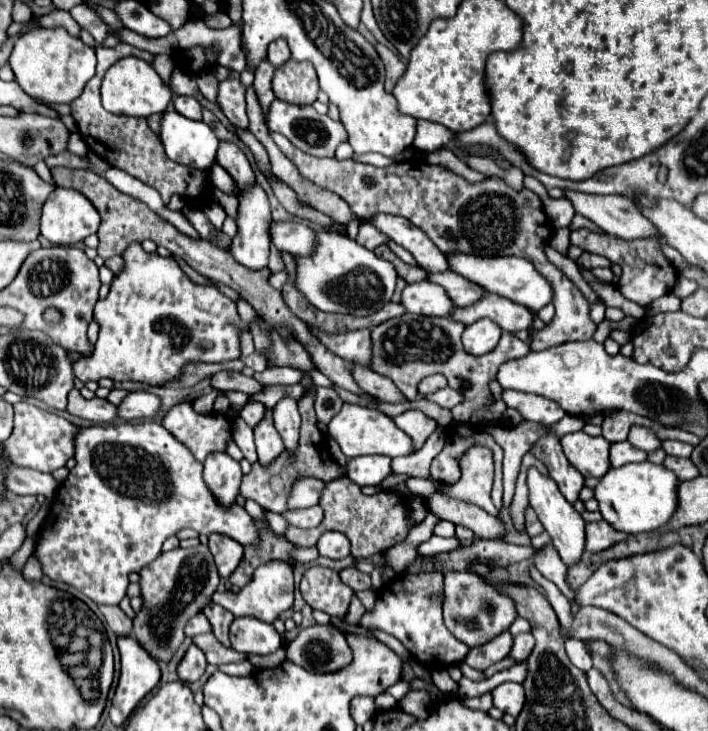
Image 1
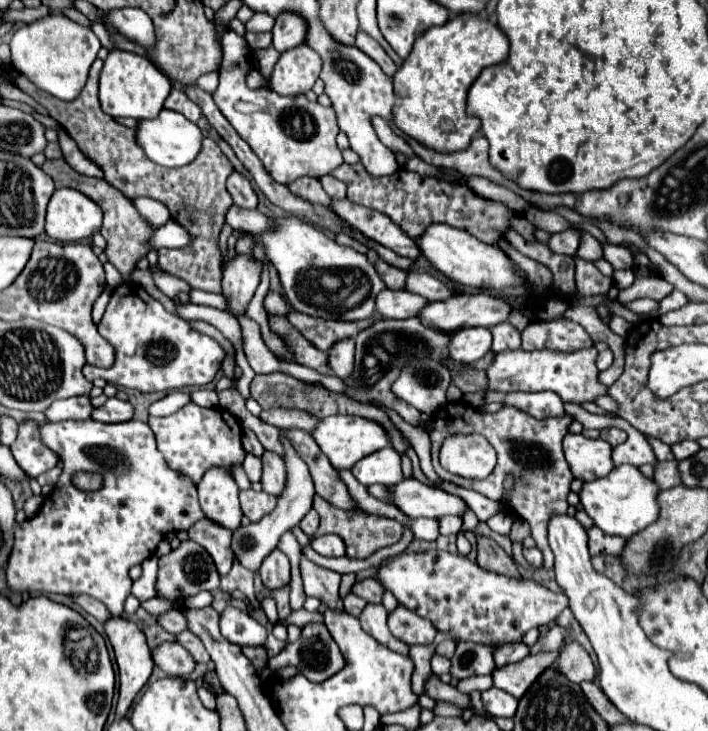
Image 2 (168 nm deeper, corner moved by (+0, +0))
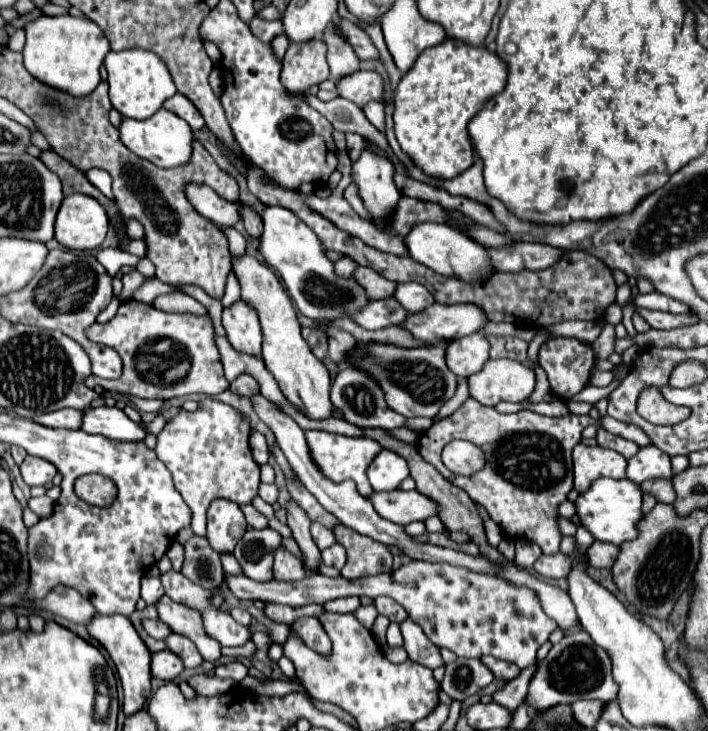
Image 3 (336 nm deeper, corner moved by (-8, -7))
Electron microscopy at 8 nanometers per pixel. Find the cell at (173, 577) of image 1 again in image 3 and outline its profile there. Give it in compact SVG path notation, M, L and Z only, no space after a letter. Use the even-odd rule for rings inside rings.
M190 538L184 544L186 550L186 560L182 566L182 574L202 586L208 592L218 592L220 586L224 584L224 570L220 564L220 556L216 550L210 548L206 538Z

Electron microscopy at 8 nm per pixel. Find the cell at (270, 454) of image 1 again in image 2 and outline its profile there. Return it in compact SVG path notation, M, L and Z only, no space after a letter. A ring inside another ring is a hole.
M266 451L264 457L262 457L262 463L264 463L264 469L262 469L262 491L270 493L270 495L282 495L284 487L286 487L286 467L284 467L284 461L272 453L272 451Z

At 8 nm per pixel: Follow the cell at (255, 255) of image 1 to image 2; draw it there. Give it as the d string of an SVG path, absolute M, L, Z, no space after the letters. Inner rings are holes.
M238 255L226 269L222 279L222 295L228 301L226 311L234 317L244 315L254 291L260 283L260 263L252 261L248 255Z

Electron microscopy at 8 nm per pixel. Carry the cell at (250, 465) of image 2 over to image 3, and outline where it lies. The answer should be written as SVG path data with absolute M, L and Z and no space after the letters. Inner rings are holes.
M260 484L258 494L260 494L260 498L266 500L268 504L274 504L274 502L278 500L278 488L276 488L276 484Z

